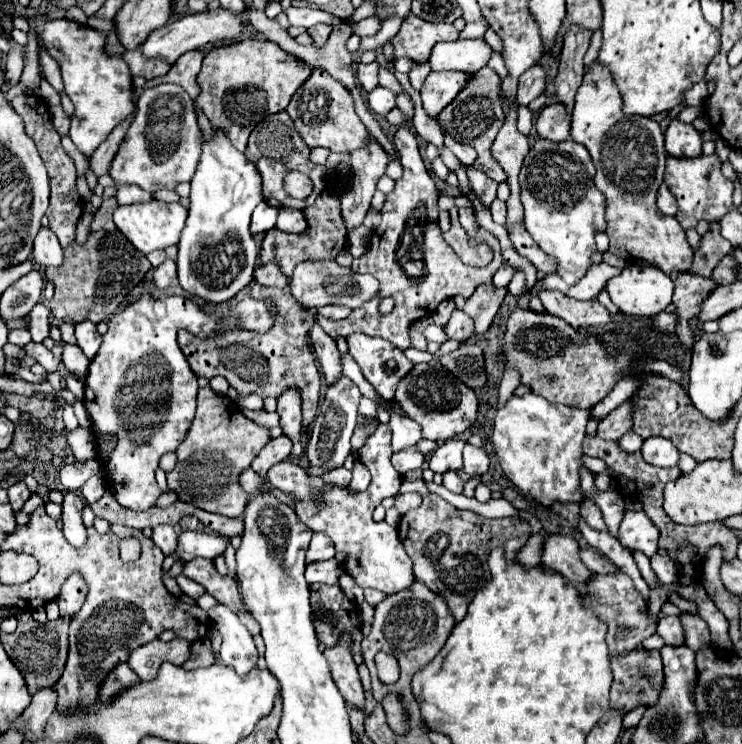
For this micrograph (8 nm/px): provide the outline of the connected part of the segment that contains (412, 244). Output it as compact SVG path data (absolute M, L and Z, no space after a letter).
M401 92L397 96L397 108L403 112L405 122L399 126L393 144L399 152L401 164L403 164L403 176L395 182L395 190L387 194L383 210L381 210L381 224L375 230L377 238L371 238L369 250L353 260L351 270L359 274L373 274L379 280L379 296L393 296L395 298L395 308L387 316L379 316L379 298L369 300L361 308L353 310L345 320L331 322L323 316L319 316L319 324L323 330L337 338L337 336L349 336L353 332L363 332L369 336L381 336L389 342L393 342L399 350L409 348L409 326L421 318L427 318L433 314L433 310L443 302L445 298L453 298L461 294L463 298L469 298L473 290L479 284L491 282L493 274L499 270L503 264L501 252L499 252L499 242L491 232L482 227L477 227L475 223L474 209L462 207L458 214L460 223L466 231L469 231L470 237L474 237L476 243L486 242L493 250L493 262L483 266L483 268L473 268L473 266L463 266L459 262L459 256L449 248L449 244L441 236L441 228L437 224L437 198L439 190L429 176L421 154L419 146L415 140L415 134L411 132L409 124L413 122L413 100L407 92Z

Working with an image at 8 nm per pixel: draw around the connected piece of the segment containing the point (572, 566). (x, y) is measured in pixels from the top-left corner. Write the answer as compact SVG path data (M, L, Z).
M549 534L545 538L541 562L577 584L587 582L591 576L591 572L583 568L583 562L579 560L579 544L565 534Z

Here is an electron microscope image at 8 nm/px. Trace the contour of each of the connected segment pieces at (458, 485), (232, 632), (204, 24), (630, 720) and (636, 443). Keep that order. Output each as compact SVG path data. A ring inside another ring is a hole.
M449 470L449 472L443 474L443 486L445 486L447 490L451 490L453 494L463 494L463 484L465 484L465 482L457 476L457 472Z
M219 604L209 612L209 618L213 626L219 630L223 644L219 658L225 666L235 668L239 676L245 676L245 672L251 672L251 668L257 666L257 648L253 642L253 636L249 630L239 622L237 614L233 614L227 606Z
M225 8L189 14L189 16L183 16L181 20L167 22L163 28L153 30L147 36L147 40L141 44L141 54L143 54L143 58L157 58L157 60L165 60L165 62L173 64L179 56L183 56L189 50L203 48L207 44L215 44L221 40L239 40L243 34L243 28L245 28L243 18L227 12Z
M637 706L637 708L633 708L631 712L627 712L625 714L625 718L623 718L623 726L625 728L631 728L631 726L635 726L635 724L639 724L639 720L643 718L643 714L645 714L645 710L647 710L647 706Z
M633 430L625 432L625 434L617 440L617 444L619 444L619 448L623 448L623 452L637 452L637 450L641 448L641 442L643 442L643 438L637 436Z

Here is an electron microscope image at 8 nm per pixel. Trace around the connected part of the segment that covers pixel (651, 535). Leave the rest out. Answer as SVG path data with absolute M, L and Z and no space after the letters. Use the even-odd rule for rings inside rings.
M627 510L621 526L619 526L619 534L617 534L619 542L629 548L629 550L639 550L643 552L647 558L657 554L657 538L659 538L659 530L655 528L655 524L647 518L645 512L631 512Z

